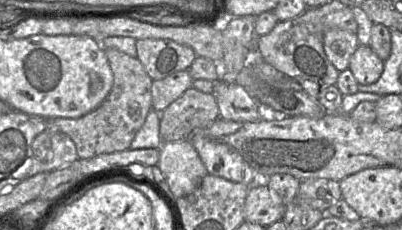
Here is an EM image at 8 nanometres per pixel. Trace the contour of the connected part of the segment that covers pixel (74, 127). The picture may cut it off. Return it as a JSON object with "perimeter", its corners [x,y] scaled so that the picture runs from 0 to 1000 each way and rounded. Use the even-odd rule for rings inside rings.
{"perimeter":[[[261,209],[261,235],[281,317],[281,374],[266,426],[236,478],[197,513],[109,513],[119,543],[132,543],[182,609],[199,691],[219,691],[256,665],[321,648],[326,617],[378,474],[376,370],[381,348],[346,257],[281,209]]]}

